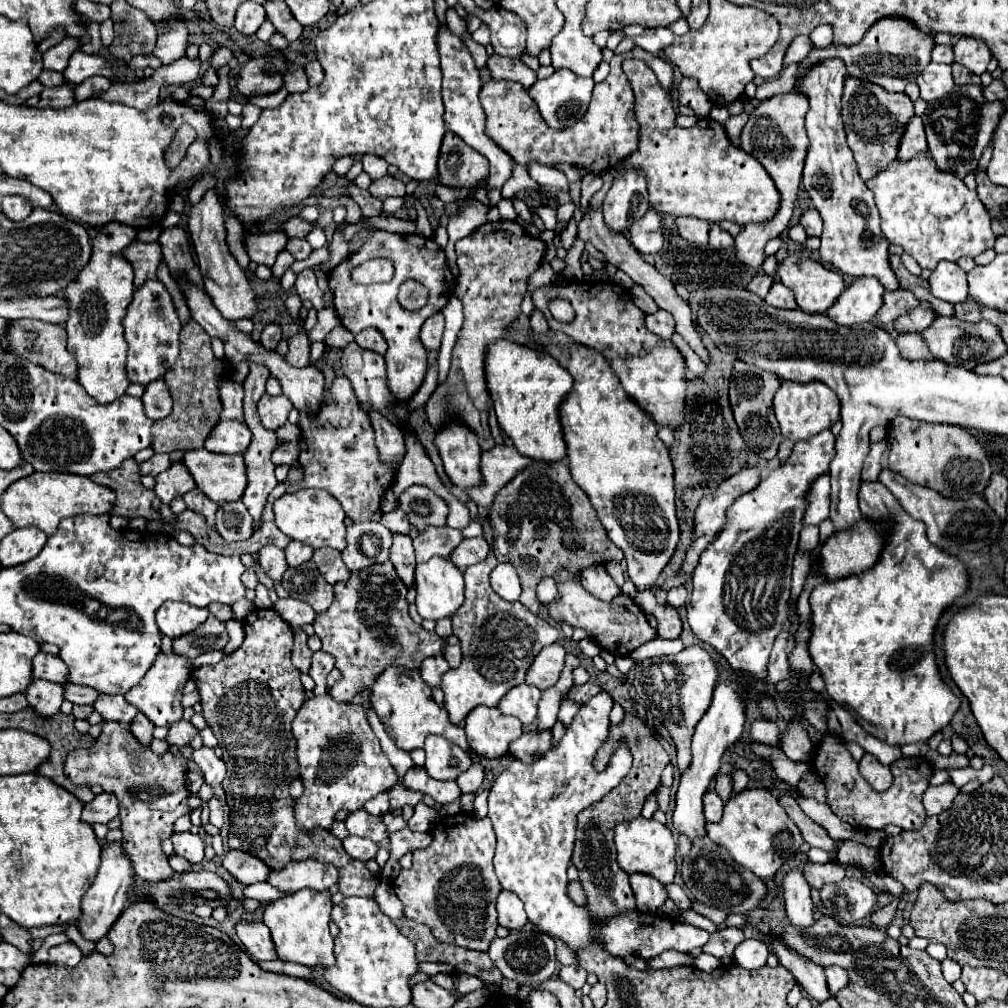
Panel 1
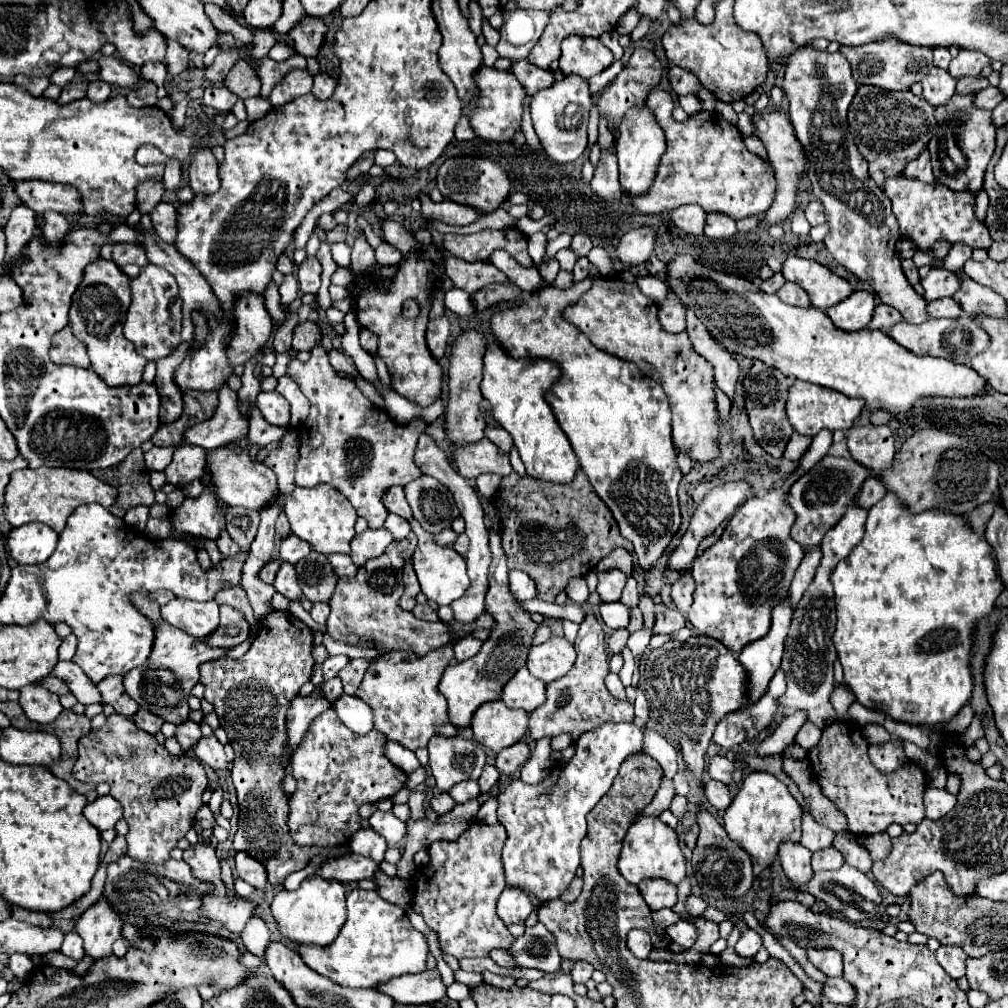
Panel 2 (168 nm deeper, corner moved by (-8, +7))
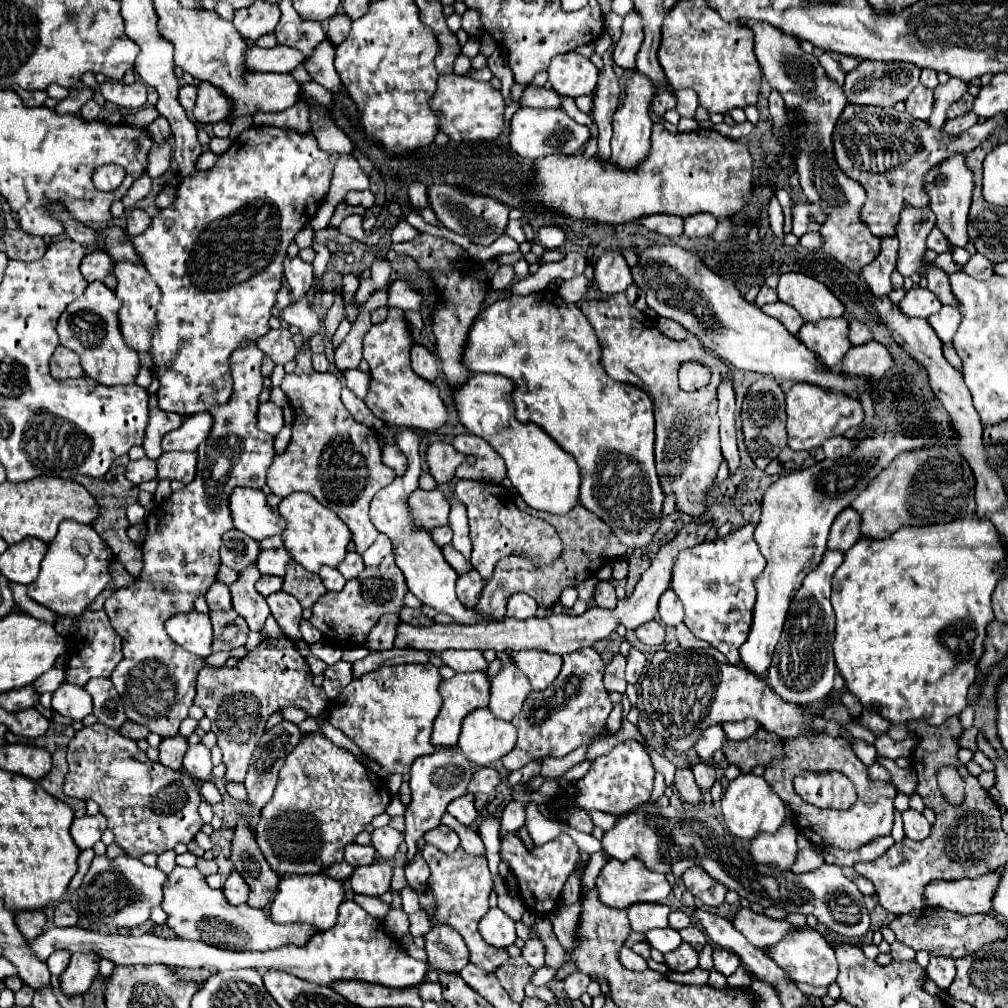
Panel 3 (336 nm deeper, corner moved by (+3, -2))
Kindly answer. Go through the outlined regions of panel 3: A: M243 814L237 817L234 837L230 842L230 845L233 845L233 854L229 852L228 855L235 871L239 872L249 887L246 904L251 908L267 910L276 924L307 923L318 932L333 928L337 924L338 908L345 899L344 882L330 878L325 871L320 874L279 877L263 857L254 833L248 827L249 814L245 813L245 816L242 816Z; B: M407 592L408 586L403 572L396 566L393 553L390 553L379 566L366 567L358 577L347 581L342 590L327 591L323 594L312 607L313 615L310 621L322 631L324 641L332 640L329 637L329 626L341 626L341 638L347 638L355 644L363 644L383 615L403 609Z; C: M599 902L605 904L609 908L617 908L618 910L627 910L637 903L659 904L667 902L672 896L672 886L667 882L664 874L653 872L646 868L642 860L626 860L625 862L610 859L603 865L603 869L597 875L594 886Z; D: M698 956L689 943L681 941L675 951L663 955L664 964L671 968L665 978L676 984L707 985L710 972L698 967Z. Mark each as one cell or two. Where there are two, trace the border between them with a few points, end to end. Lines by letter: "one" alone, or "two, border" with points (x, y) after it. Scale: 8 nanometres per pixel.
A: two, border (280, 877), (274, 896), (267, 909)
B: one
C: one
D: two, border (698, 967), (686, 971), (671, 971)

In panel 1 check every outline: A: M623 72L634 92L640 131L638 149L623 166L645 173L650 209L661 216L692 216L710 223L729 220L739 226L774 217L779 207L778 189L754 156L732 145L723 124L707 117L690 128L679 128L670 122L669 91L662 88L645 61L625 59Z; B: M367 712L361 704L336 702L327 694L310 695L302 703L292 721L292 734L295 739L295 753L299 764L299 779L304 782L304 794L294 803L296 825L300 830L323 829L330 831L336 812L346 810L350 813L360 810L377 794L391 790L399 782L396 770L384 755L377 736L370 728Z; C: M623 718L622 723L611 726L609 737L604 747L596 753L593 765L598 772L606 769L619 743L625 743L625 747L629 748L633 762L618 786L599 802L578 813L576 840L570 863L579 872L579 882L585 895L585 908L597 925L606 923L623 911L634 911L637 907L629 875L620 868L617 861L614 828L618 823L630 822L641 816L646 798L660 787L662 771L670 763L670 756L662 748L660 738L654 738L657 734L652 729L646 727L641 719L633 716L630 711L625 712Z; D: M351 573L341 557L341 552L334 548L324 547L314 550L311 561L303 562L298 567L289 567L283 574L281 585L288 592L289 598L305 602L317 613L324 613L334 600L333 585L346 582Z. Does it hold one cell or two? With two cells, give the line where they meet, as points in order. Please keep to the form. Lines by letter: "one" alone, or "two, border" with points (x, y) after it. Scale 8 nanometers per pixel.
A: one
B: one
C: one
D: two, border (311, 561), (314, 563), (317, 571), (332, 585)

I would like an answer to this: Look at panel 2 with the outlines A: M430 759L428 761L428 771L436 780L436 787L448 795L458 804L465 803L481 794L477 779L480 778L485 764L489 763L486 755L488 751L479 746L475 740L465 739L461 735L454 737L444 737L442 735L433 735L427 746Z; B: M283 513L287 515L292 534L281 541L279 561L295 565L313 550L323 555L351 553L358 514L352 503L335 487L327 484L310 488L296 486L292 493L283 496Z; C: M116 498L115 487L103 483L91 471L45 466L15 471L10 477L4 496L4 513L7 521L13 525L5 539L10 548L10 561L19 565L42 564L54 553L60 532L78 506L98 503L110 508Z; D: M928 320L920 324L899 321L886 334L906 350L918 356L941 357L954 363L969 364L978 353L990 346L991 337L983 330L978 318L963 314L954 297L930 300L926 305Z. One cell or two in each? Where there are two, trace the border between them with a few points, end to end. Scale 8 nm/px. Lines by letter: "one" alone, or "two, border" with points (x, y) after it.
A: two, border (476, 780), (466, 779), (456, 782), (446, 791)
B: two, border (292, 534), (303, 538), (312, 550)
C: two, border (13, 528), (26, 522), (38, 521), (47, 524), (58, 534)
D: two, border (962, 313), (960, 316), (953, 318), (929, 318)

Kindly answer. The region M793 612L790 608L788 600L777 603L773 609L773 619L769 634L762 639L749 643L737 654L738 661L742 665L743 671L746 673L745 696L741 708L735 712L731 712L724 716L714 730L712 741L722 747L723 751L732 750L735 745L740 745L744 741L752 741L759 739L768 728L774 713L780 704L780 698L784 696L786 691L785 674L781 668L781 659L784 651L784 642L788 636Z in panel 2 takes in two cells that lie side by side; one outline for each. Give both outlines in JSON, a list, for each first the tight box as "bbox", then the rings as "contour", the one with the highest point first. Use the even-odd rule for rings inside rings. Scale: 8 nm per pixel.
[{"bbox":[736,600,793,708],"contour":[[[788,600],[777,603],[773,609],[773,619],[769,634],[766,634],[762,639],[758,639],[758,641],[749,643],[748,646],[742,649],[740,654],[736,655],[740,665],[742,665],[743,671],[746,673],[745,696],[741,708],[751,707],[751,705],[759,701],[764,696],[764,693],[766,693],[772,676],[775,675],[778,668],[781,668],[784,642],[791,627],[792,617],[793,612]]]},{"bbox":[712,668,786,751],"contour":[[[778,668],[764,696],[751,707],[740,708],[724,716],[715,727],[712,741],[720,745],[723,751],[728,751],[744,741],[759,739],[761,735],[758,733],[766,733],[766,728],[772,723],[786,687],[783,669]]]}]

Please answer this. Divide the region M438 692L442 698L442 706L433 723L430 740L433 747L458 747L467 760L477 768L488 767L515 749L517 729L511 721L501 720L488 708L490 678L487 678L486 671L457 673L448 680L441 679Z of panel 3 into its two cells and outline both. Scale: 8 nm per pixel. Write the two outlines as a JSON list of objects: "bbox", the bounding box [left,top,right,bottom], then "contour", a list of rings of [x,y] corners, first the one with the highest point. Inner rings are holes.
[{"bbox":[431,671,490,748],"contour":[[[486,671],[473,673],[457,673],[448,680],[441,679],[438,687],[442,698],[442,706],[438,716],[435,717],[431,733],[433,747],[451,748],[458,747],[461,724],[471,712],[480,707],[488,707],[490,701],[490,678]]]},{"bbox":[458,707,517,768],"contour":[[[488,707],[478,708],[462,721],[458,749],[477,768],[503,759],[516,743],[517,729],[511,721],[496,717]]]}]

